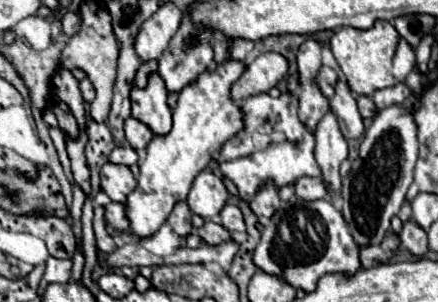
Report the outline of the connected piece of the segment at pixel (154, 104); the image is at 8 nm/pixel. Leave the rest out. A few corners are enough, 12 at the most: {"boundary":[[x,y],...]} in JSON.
{"boundary":[[159,73],[131,89],[133,117],[157,135],[171,131],[167,87]]}

